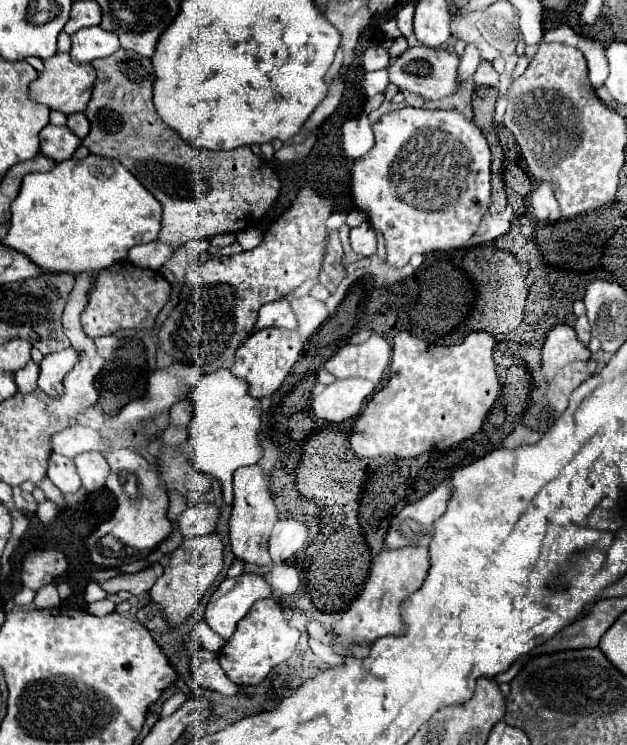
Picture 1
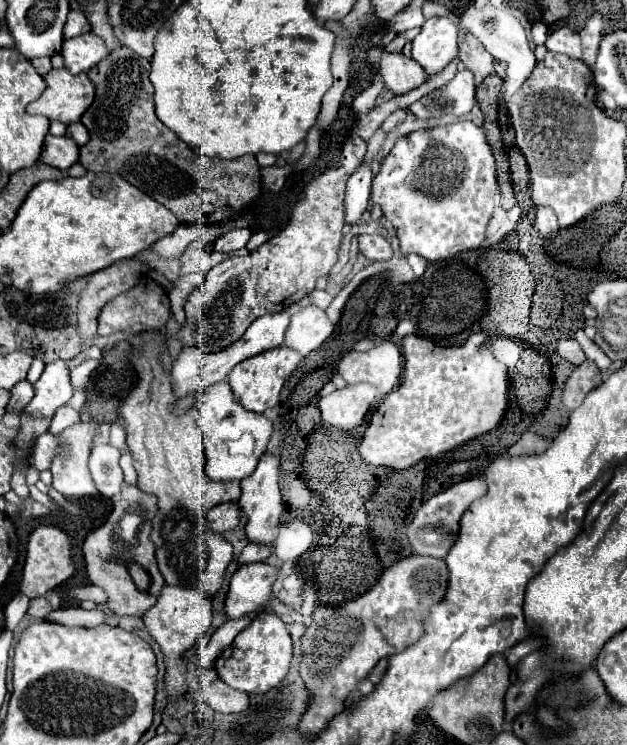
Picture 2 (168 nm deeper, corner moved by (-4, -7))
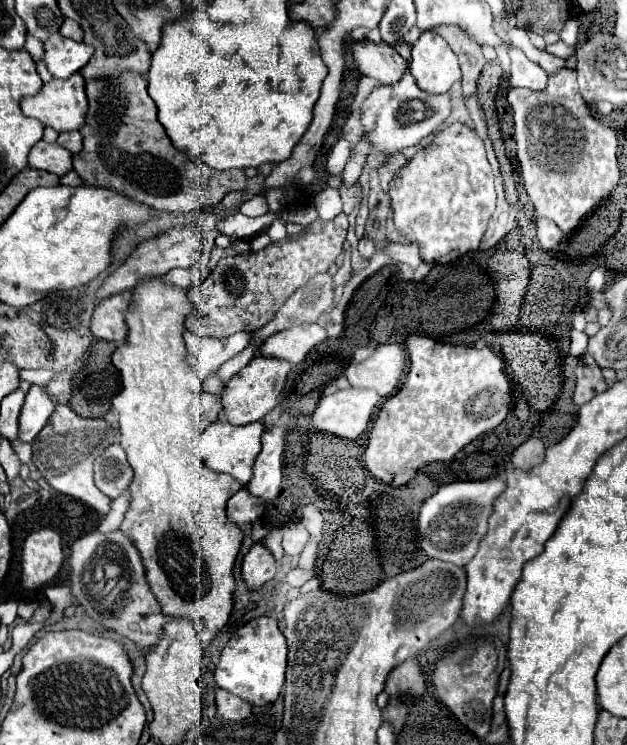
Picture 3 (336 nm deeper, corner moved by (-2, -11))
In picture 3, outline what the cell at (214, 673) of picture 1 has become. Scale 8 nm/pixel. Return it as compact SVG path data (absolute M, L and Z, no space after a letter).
M222 688L216 690L216 706L218 706L218 714L222 718L234 720L234 722L240 722L252 714L252 706L248 702L232 696L230 692L226 692Z

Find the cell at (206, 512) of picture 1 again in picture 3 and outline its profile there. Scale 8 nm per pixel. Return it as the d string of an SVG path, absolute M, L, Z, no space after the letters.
M240 488L240 492L236 492L230 500L228 500L228 518L242 524L242 522L254 522L256 518L260 518L264 514L266 506L260 498L252 496L248 492L248 488Z

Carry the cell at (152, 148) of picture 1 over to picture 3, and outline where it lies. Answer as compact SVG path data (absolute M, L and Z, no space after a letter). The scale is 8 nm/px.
M124 72L120 78L110 76L102 80L90 80L86 82L86 96L90 110L86 116L86 124L80 130L84 136L84 150L74 156L74 170L86 184L114 188L116 192L124 192L128 198L142 204L150 204L156 210L184 212L184 214L218 204L226 194L238 192L246 186L244 170L224 170L218 174L216 170L190 160L172 146L164 126L158 122L156 104L150 100L146 92L146 78Z

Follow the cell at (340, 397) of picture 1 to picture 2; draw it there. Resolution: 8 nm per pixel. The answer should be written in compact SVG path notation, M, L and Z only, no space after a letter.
M352 384L340 390L334 390L332 394L320 398L318 402L322 420L342 430L356 428L364 420L376 396L378 392L370 384Z

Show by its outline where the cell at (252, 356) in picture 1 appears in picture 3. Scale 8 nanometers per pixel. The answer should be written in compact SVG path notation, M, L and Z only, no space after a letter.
M256 356L250 360L246 368L242 368L236 376L232 376L222 392L222 406L224 406L224 418L232 426L246 426L250 422L262 420L278 402L280 392L284 390L286 376L288 376L290 364L280 358L264 358Z

